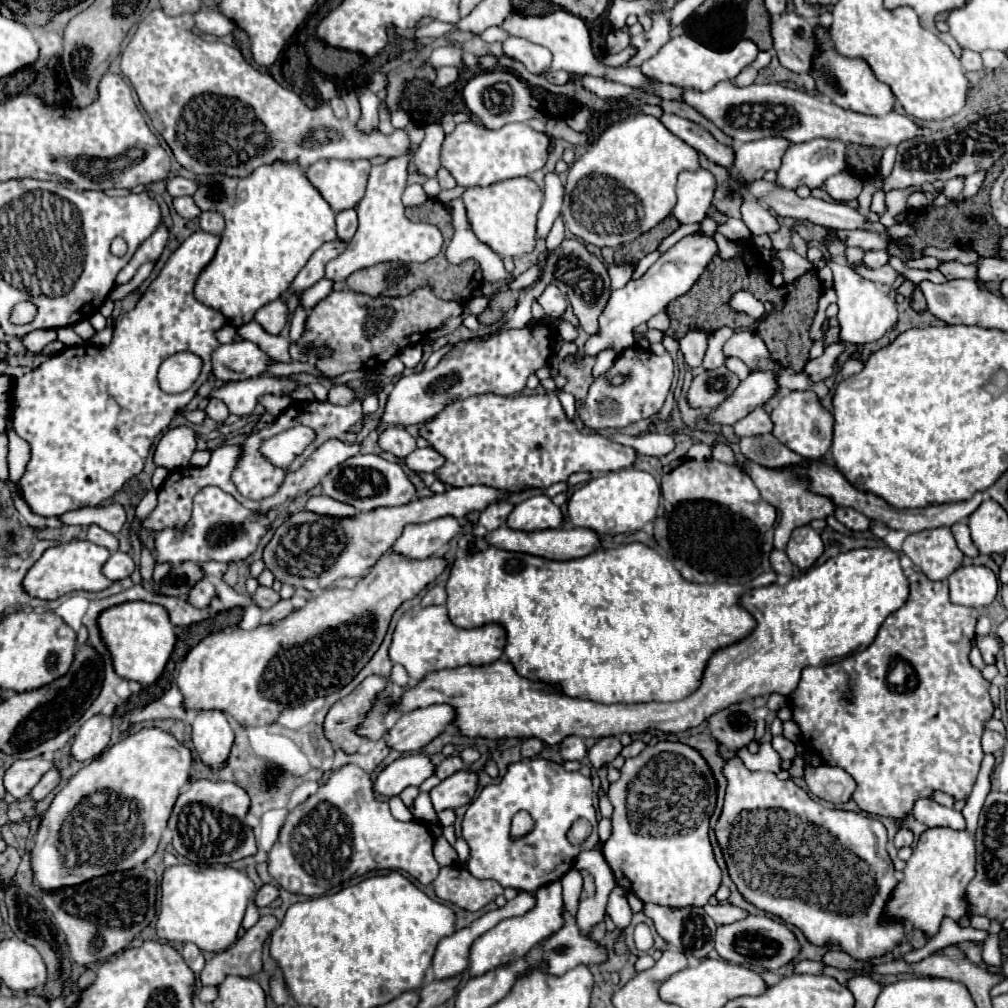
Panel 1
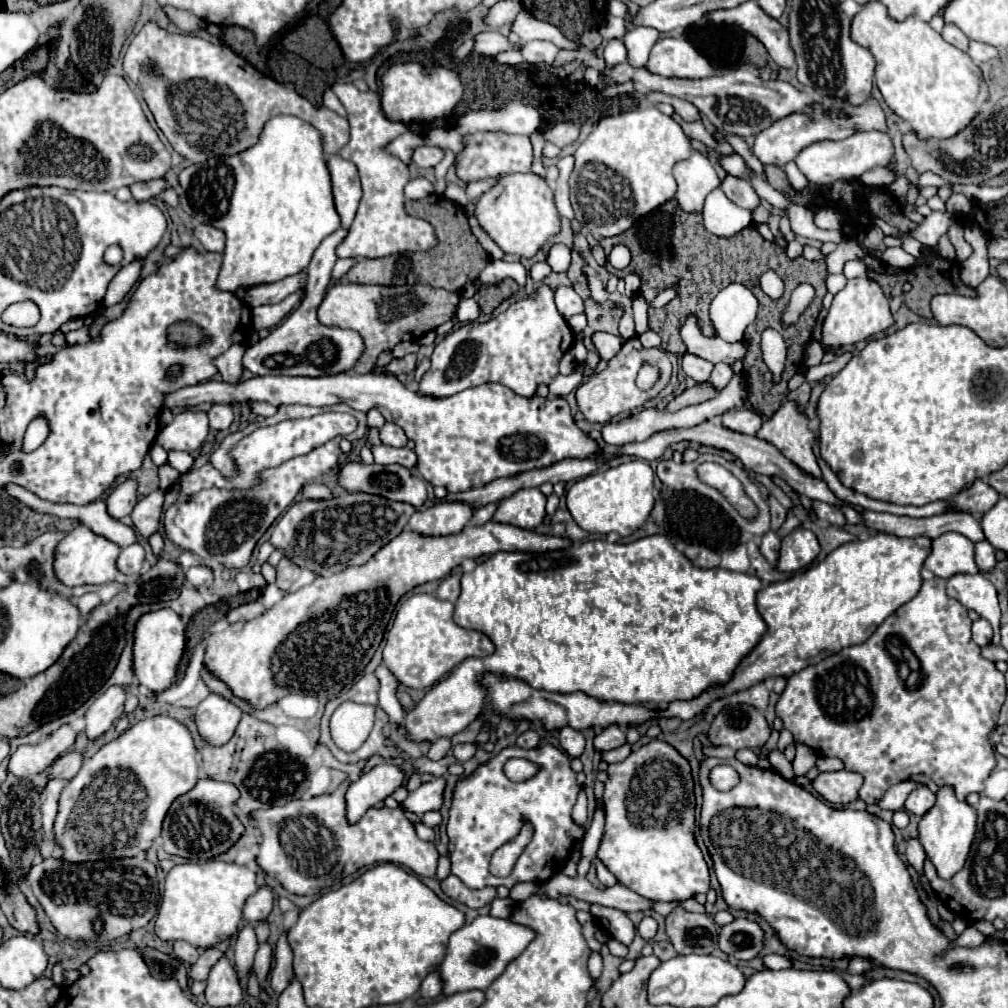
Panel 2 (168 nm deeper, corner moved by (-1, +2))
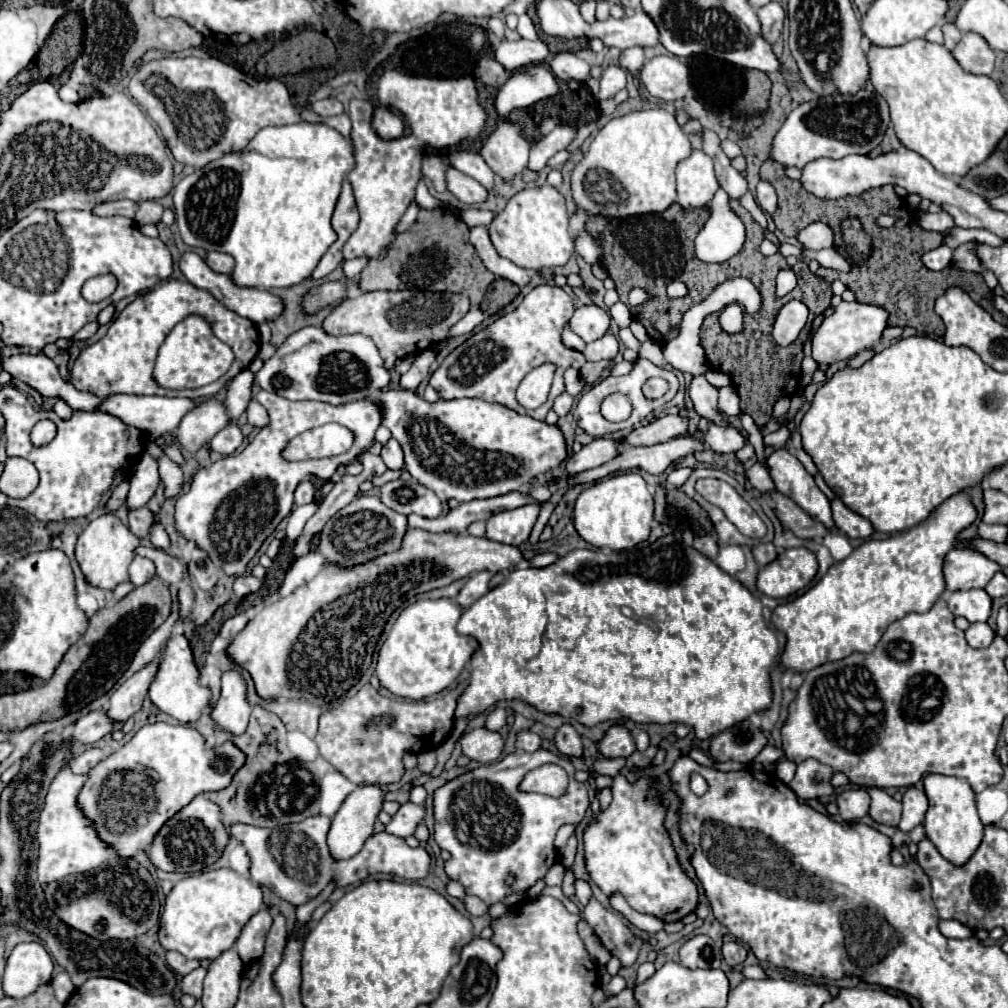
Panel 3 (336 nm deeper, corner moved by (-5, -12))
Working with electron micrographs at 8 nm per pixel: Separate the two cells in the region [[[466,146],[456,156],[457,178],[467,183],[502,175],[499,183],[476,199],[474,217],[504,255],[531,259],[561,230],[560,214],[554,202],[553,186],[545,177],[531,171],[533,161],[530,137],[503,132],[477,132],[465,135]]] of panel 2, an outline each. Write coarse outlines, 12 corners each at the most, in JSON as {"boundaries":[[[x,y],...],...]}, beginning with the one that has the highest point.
{"boundaries":[[[465,135],[456,156],[467,183],[531,171],[530,137]],[[502,175],[474,217],[504,255],[531,259],[561,230],[553,186]]]}

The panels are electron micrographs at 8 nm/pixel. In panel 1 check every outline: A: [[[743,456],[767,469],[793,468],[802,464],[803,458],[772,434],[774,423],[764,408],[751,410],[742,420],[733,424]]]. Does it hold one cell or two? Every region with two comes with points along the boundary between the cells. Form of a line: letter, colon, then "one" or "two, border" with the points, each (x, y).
A: two, border (770, 433), (743, 436), (740, 439)

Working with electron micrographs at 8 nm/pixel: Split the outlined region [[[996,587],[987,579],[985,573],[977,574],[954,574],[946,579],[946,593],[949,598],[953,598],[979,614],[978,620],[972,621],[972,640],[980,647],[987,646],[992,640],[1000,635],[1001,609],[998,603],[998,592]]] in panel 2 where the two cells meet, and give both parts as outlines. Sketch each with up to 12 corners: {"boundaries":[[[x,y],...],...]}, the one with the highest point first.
{"boundaries":[[[985,573],[954,574],[946,593],[991,623],[1000,635],[996,587]],[[983,617],[972,621],[973,642],[987,646],[996,638],[991,623]]]}

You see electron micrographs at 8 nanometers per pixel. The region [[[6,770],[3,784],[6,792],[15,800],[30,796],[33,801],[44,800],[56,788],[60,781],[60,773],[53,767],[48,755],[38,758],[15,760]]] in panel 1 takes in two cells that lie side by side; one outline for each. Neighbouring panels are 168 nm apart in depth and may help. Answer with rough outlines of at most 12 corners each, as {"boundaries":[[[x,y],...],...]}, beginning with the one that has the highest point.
{"boundaries":[[[48,755],[18,759],[3,784],[15,800],[28,797],[53,768]],[[55,767],[42,776],[29,796],[36,802],[59,784],[60,773]]]}

